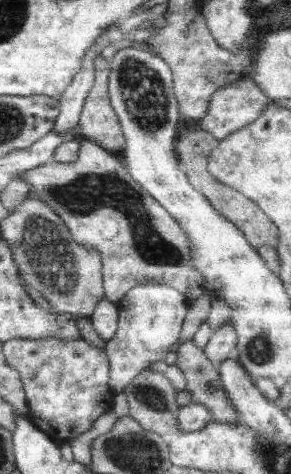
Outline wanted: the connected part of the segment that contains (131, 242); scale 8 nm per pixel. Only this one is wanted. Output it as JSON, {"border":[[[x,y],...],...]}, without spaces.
{"border":[[[85,137],[79,139],[79,144],[74,162],[54,162],[19,174],[20,179],[29,184],[29,194],[45,202],[63,220],[81,247],[95,249],[101,254],[105,298],[118,304],[133,288],[146,284],[166,284],[181,293],[188,302],[209,292],[203,287],[203,277],[189,263],[190,241],[179,222],[131,177],[128,167],[119,156]]]}

